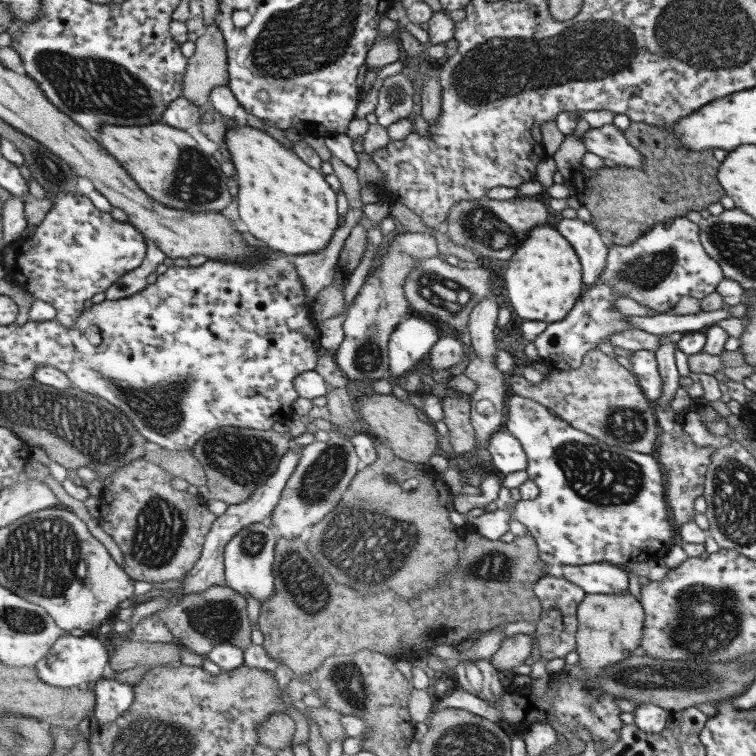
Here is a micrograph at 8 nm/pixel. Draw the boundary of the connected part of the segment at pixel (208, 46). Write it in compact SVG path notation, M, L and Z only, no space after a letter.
M216 22L203 28L195 45L183 80L182 96L203 107L210 101L213 87L229 85L231 81L228 48L223 31Z

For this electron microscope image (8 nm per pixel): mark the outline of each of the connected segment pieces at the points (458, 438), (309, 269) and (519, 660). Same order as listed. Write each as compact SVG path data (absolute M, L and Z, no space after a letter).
M443 397L442 407L445 418L442 420L448 427L450 443L453 450L461 455L472 452L478 444L474 427L472 426L472 399L461 397Z
M363 208L348 209L345 214L345 224L337 228L334 239L325 250L295 256L294 264L299 270L299 276L303 278L303 286L307 288L307 300L313 302L321 290L333 285L345 241L351 235L351 229L364 214Z
M517 633L503 640L501 648L492 656L491 663L500 671L510 670L513 672L517 667L525 664L525 660L531 657L535 646L533 635Z

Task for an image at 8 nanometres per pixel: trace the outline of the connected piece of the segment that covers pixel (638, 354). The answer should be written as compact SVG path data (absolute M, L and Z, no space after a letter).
M649 350L631 351L628 359L631 371L638 376L638 382L647 398L652 401L657 400L663 386L654 353Z

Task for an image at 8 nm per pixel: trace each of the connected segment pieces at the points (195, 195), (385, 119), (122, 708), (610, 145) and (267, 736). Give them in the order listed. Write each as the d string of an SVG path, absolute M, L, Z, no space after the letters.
M165 122L151 124L149 128L141 128L141 126L125 128L125 126L109 124L107 128L101 130L101 138L97 138L97 140L121 161L127 172L130 172L130 175L139 183L139 187L153 199L170 208L195 213L222 212L233 202L233 196L229 194L229 176L221 170L221 162L215 160L213 153L207 154L189 131L172 127Z
M408 70L385 78L379 88L378 104L374 113L383 126L395 124L411 116L415 108L415 86Z
M103 677L96 681L96 708L92 714L99 725L111 723L131 707L135 697L134 686L120 679Z
M613 124L591 127L581 140L587 145L587 152L599 155L608 164L639 168L643 165L641 153L629 145L623 133Z
M285 713L270 716L259 728L260 743L274 751L285 750L293 746L295 738L295 720Z

